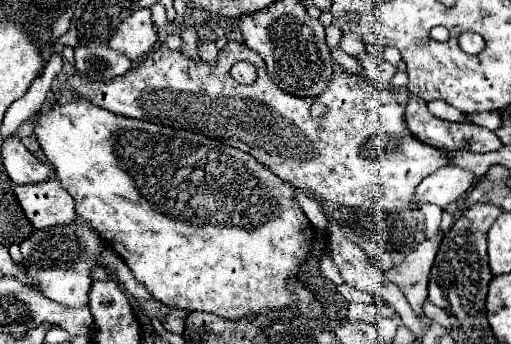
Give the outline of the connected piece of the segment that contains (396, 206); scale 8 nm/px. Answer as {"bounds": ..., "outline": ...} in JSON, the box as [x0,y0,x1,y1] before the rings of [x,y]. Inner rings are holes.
{"bounds":[67,42,451,212],"outline":[[[227,42],[227,46],[219,52],[217,62],[195,62],[187,58],[181,50],[171,50],[165,44],[147,54],[139,64],[135,64],[121,78],[113,78],[109,82],[95,82],[83,78],[81,74],[71,74],[67,78],[67,86],[77,94],[77,98],[85,98],[91,104],[105,108],[113,114],[137,118],[153,124],[163,124],[171,128],[183,128],[191,132],[199,132],[221,140],[229,146],[235,146],[261,164],[265,164],[273,174],[291,182],[297,190],[309,196],[315,194],[321,202],[345,204],[353,210],[357,208],[383,208],[389,212],[397,212],[409,206],[411,194],[419,186],[423,178],[433,174],[439,166],[451,164],[451,156],[439,148],[423,144],[417,140],[405,124],[405,108],[395,100],[391,90],[379,90],[379,112],[373,110],[373,88],[361,78],[353,74],[333,74],[331,82],[323,90],[323,94],[311,98],[291,98],[283,90],[279,90],[265,72],[265,62],[259,54],[251,52],[241,42]],[[249,60],[257,66],[257,80],[251,86],[243,86],[235,82],[229,74],[229,68],[239,62]],[[311,102],[327,104],[329,112],[323,118],[311,118],[309,108]]]}

